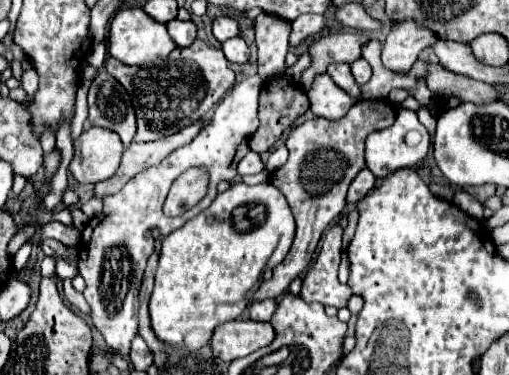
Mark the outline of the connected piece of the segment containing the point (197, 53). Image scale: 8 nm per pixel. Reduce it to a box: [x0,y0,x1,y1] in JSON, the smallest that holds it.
[105,39,235,143]

